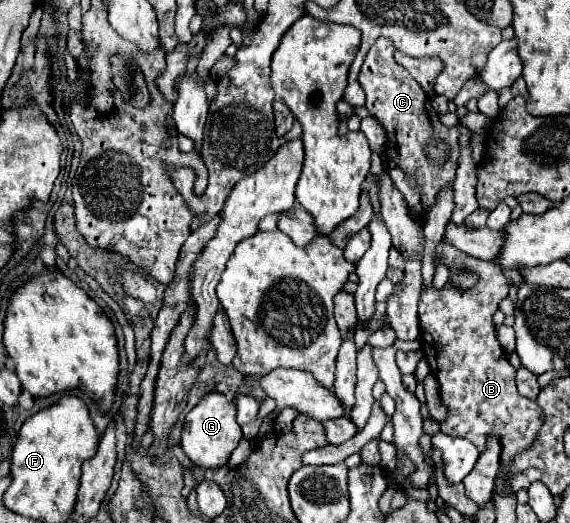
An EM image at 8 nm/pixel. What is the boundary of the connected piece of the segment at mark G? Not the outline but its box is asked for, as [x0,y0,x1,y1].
[180,393,242,469]

